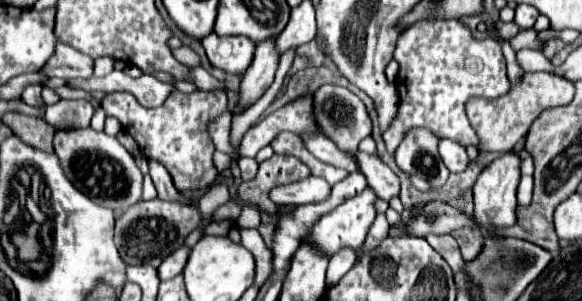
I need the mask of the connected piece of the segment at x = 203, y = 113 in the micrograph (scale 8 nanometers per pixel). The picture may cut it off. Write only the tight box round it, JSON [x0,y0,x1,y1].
[102,91,228,193]

